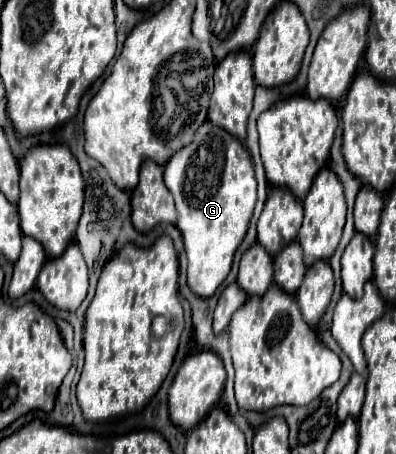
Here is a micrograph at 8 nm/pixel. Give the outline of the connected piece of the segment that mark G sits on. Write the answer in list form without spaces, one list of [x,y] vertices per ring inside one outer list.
[[[206,120],[196,130],[192,142],[180,148],[168,160],[168,164],[164,166],[164,182],[176,200],[176,212],[178,212],[176,226],[182,232],[184,248],[188,254],[188,286],[194,294],[210,298],[230,272],[234,252],[248,230],[250,216],[256,204],[256,178],[250,154],[240,140],[230,136],[224,128],[212,126],[212,122]]]

